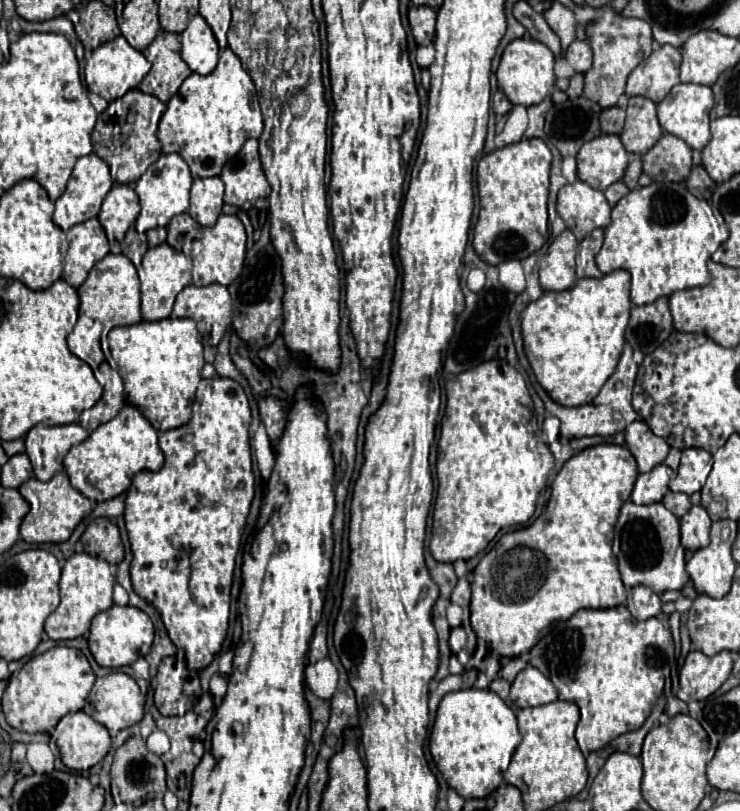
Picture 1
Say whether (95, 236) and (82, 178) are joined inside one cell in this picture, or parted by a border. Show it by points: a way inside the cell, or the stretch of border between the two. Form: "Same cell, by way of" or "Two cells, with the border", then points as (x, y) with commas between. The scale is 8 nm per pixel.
Two cells, with the border (66, 232), (69, 229), (71, 229), (71, 227), (79, 225), (79, 223), (84, 223), (85, 221), (88, 221), (92, 218), (98, 218)

